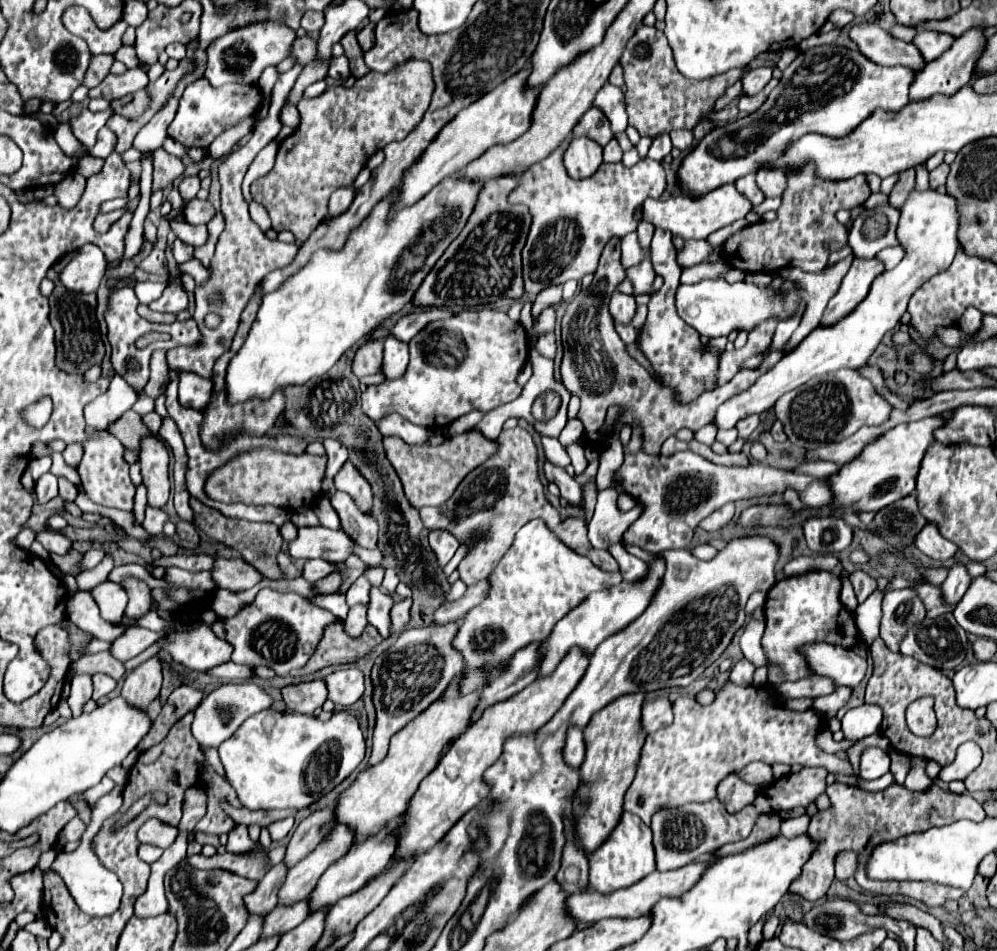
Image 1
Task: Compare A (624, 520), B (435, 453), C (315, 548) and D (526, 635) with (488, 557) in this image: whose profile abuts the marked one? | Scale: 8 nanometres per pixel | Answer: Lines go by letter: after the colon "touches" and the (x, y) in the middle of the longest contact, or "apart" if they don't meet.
A: touches (591, 543)
B: touches (462, 479)
C: apart
D: touches (558, 539)

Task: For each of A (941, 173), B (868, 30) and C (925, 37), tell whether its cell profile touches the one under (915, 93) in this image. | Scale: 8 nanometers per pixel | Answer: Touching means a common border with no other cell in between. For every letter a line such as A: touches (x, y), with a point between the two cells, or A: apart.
A: apart
B: touches (922, 70)
C: touches (944, 52)

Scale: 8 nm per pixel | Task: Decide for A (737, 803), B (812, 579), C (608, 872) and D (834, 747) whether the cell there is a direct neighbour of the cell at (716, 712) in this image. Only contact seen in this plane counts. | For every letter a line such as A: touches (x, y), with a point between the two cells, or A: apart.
A: touches (722, 780)
B: touches (770, 688)
C: touches (638, 817)
D: touches (822, 749)

